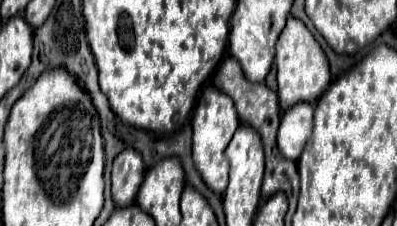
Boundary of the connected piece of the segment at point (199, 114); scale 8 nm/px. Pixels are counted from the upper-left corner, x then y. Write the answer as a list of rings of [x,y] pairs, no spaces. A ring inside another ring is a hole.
[[[213,84],[205,86],[193,110],[193,162],[199,174],[203,176],[205,184],[217,194],[223,194],[227,188],[229,160],[225,156],[225,150],[237,126],[239,126],[239,116],[235,116],[235,104],[231,104],[231,98],[223,96],[223,92],[219,92]]]

